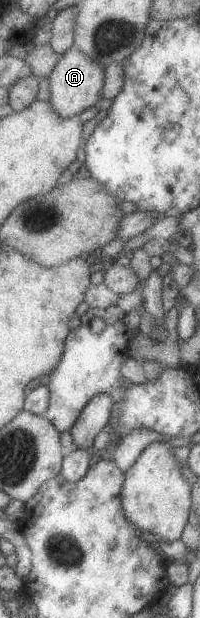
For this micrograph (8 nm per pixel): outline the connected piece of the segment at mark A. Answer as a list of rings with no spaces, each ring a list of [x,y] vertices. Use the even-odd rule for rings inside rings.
[[[74,45],[67,49],[60,55],[54,69],[47,77],[51,108],[60,117],[67,118],[79,115],[81,111],[94,106],[94,103],[102,99],[102,84],[105,82],[104,70],[100,62],[92,61]]]

